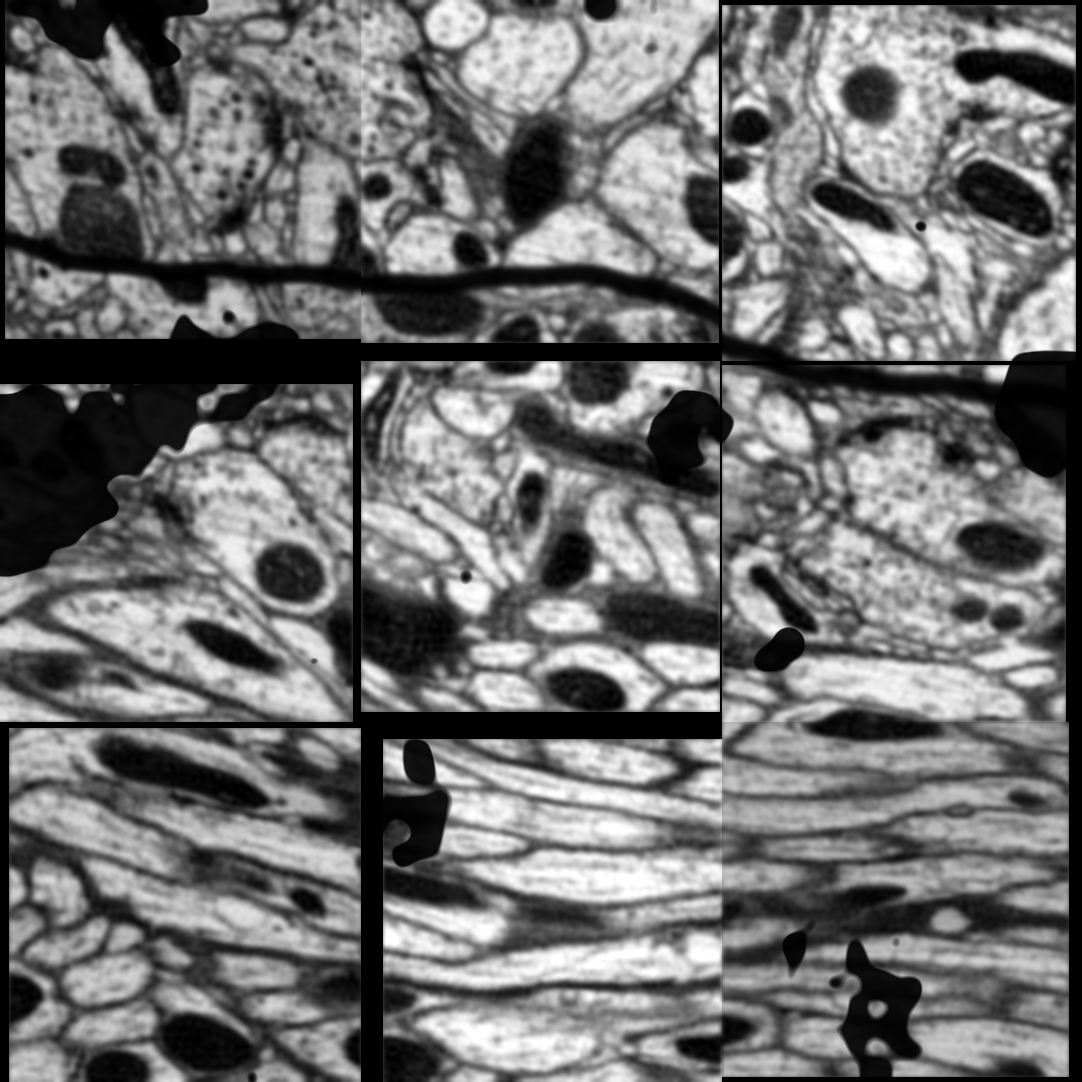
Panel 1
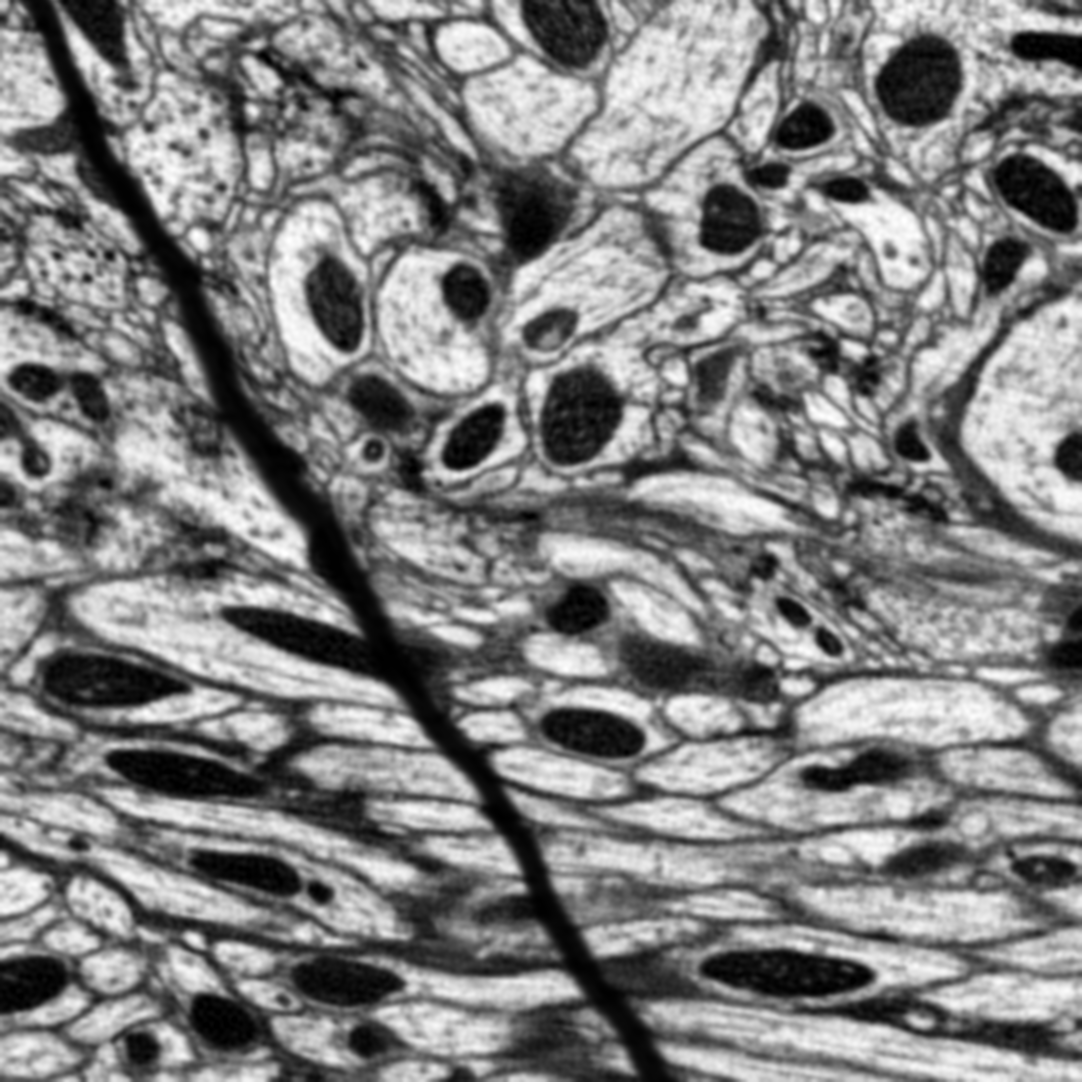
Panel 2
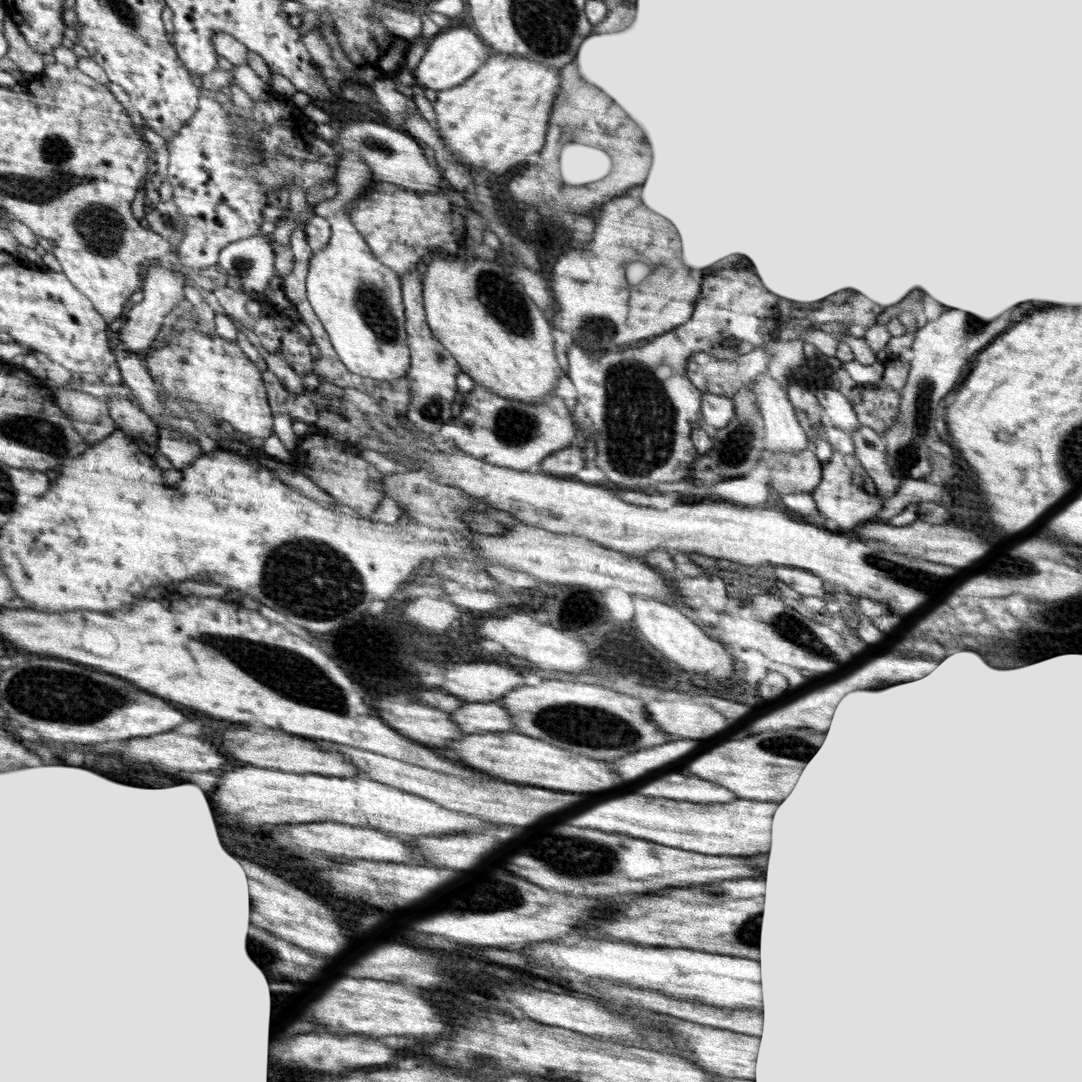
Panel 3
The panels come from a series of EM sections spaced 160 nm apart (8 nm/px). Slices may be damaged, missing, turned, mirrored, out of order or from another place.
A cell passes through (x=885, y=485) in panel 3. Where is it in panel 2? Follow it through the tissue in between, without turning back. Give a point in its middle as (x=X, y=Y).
(x=869, y=456)

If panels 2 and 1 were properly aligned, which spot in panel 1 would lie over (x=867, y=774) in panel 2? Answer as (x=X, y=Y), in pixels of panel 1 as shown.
(x=843, y=729)

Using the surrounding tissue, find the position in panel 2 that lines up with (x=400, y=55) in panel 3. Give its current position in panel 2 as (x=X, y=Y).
(x=406, y=32)

